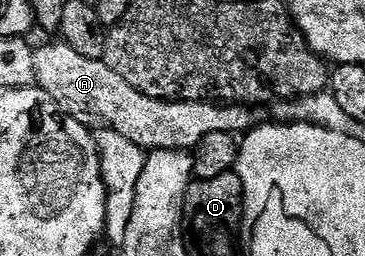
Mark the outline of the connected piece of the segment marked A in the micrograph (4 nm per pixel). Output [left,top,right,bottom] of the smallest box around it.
[34,42,254,150]

